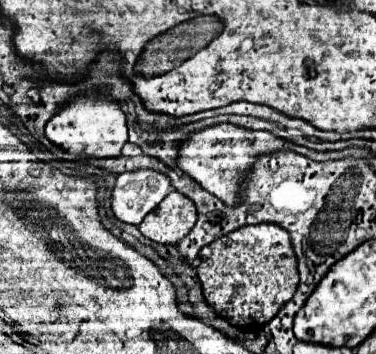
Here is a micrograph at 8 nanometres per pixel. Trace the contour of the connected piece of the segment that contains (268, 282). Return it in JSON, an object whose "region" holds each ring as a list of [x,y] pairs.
{"region":[[[269,223],[241,227],[225,237],[219,237],[217,241],[205,245],[199,251],[199,259],[201,263],[197,267],[197,277],[199,277],[199,285],[203,289],[205,301],[213,307],[217,317],[227,319],[231,325],[239,329],[249,329],[255,325],[269,323],[277,315],[277,311],[295,295],[295,289],[299,285],[297,259],[295,259],[289,235],[283,227],[275,227]]]}

